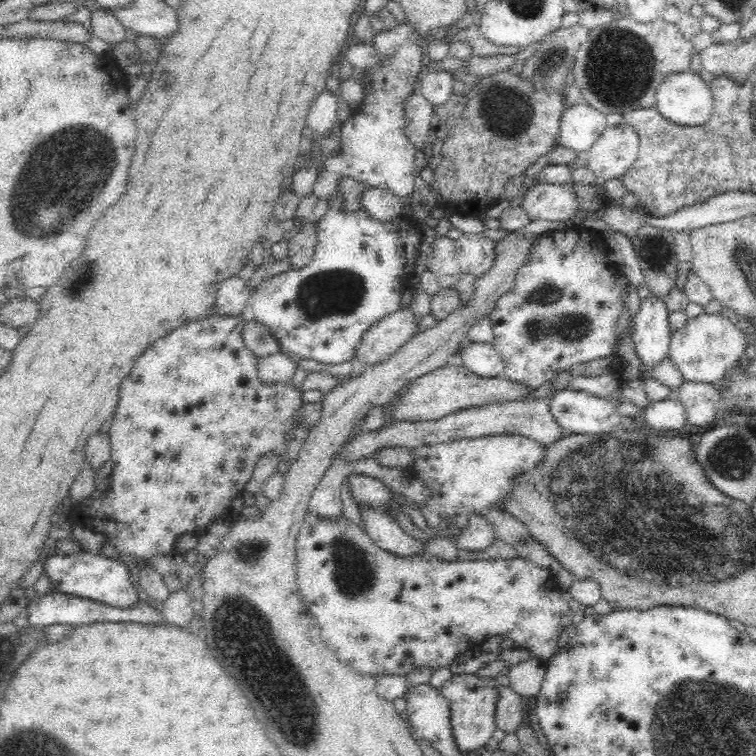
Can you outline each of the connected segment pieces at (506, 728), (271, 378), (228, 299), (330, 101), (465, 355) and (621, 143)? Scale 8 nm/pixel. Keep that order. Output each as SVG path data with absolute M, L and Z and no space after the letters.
M496 684L498 689L498 706L496 706L495 723L497 729L505 734L516 734L522 726L522 697L512 691Z
M278 352L257 358L256 370L258 380L268 386L291 383L292 374L297 368L289 355Z
M233 276L223 280L218 287L212 312L219 318L238 316L248 302L251 290L246 277Z
M328 88L322 90L322 94L310 106L310 114L308 114L308 126L316 128L313 134L315 137L331 131L333 122L337 118L336 110L338 110L337 93Z
M488 343L466 344L459 361L474 374L494 378L504 375L504 359Z
M625 123L618 127L607 127L584 155L586 166L601 184L621 177L636 160L639 143L634 130Z

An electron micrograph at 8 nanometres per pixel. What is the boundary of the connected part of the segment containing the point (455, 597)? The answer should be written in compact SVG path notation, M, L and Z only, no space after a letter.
M307 511L305 514L295 546L297 583L302 601L306 604L307 610L310 610L315 620L318 621L324 642L334 651L340 662L355 671L371 676L400 675L403 677L410 674L414 668L422 668L422 666L428 666L435 671L438 668L450 666L458 656L464 654L467 650L480 649L484 641L498 634L504 634L506 638L513 638L516 646L528 651L529 658L546 660L557 651L558 640L560 640L564 628L562 618L571 612L571 608L562 598L562 592L555 584L555 576L551 568L538 566L536 563L518 556L510 559L495 558L467 561L458 559L457 561L448 561L442 557L432 556L423 550L413 555L398 555L376 545L367 532L350 518L338 517L338 520L333 519L316 515L312 511Z

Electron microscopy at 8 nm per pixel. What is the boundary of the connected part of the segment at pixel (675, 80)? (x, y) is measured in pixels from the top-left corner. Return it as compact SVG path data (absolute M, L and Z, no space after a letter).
M692 71L665 76L655 92L655 107L670 123L702 126L713 111L713 96L707 83Z

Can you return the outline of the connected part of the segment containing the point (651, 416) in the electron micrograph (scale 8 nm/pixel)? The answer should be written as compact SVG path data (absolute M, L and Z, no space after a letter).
M676 397L659 401L651 401L646 406L643 421L647 428L661 435L672 430L681 430L687 422L686 409L680 404Z

